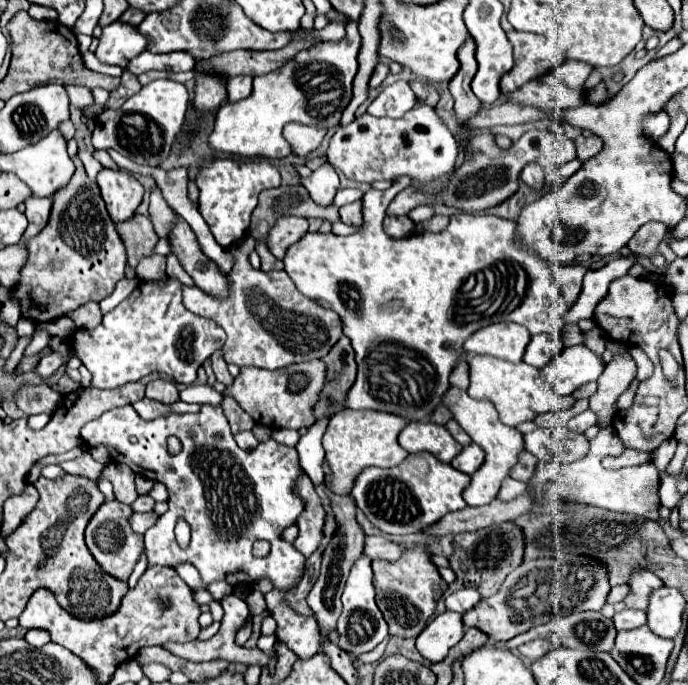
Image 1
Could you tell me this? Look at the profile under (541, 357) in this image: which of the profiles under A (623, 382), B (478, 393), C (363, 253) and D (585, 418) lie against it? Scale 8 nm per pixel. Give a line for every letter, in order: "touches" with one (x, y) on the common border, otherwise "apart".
A: apart
B: touches (529, 364)
C: touches (548, 333)
D: apart

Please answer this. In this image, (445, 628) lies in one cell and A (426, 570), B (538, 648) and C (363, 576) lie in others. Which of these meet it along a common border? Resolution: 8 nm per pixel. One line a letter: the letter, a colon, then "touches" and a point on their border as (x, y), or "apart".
A: touches (423, 629)
B: apart
C: apart

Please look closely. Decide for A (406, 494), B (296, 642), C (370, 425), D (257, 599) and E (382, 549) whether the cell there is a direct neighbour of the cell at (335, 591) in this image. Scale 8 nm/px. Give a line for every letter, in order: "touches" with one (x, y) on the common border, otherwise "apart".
A: touches (354, 501)
B: touches (317, 625)
C: touches (338, 494)
D: apart
E: touches (363, 544)

